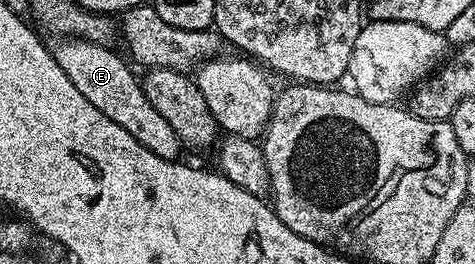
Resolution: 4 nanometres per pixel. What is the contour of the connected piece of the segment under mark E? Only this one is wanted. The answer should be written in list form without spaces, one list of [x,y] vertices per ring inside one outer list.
[[[62,37],[53,43],[49,49],[55,62],[91,106],[107,115],[109,121],[122,126],[140,145],[146,146],[153,154],[159,154],[159,158],[177,160],[180,157],[183,152],[181,140],[148,101],[138,75],[133,74],[134,69],[123,56],[121,58],[108,45],[93,43],[84,37]]]

